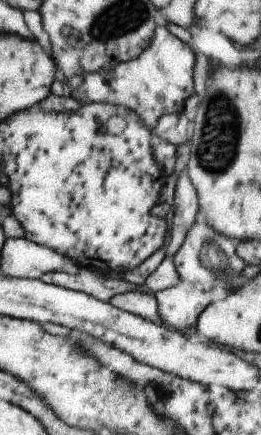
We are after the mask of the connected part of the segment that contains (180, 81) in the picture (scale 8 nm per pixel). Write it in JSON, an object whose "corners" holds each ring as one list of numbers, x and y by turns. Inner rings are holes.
{"corners":[[158,22,150,45,136,59,118,64,111,72,106,71,94,79,90,75,84,81,72,79,70,83,64,83,64,93,82,104,96,102,126,107,138,113,142,123,153,131,160,117,180,113,186,99,194,93,194,67,196,53,192,47,170,33,164,23],[74,83,80,85,68,89]]}

